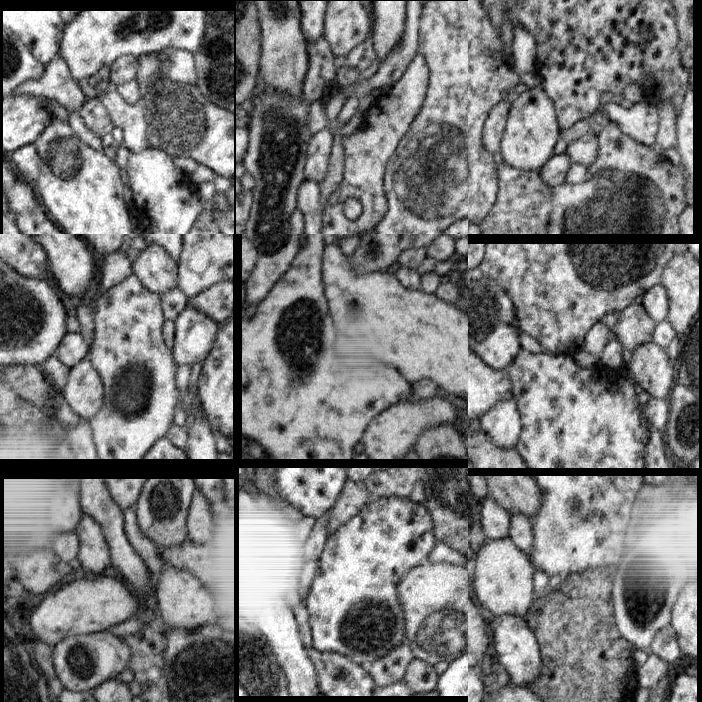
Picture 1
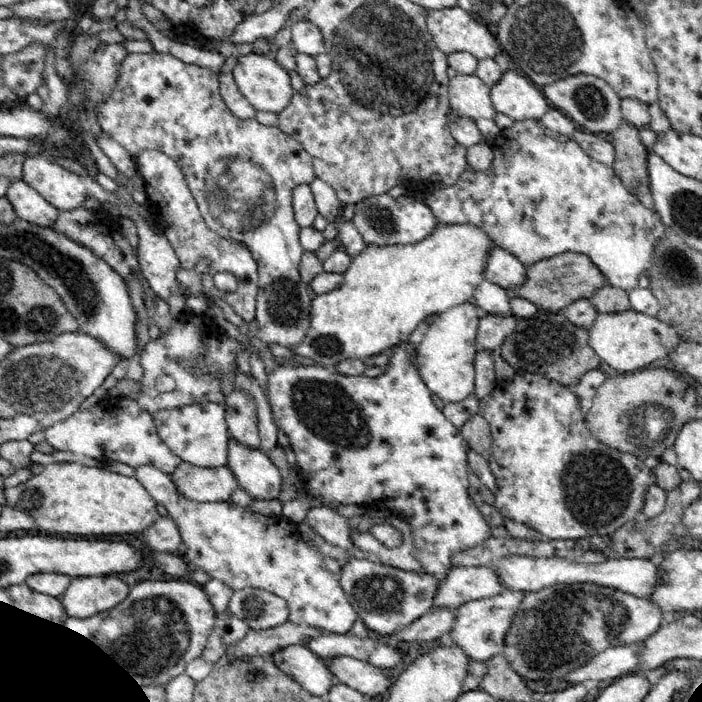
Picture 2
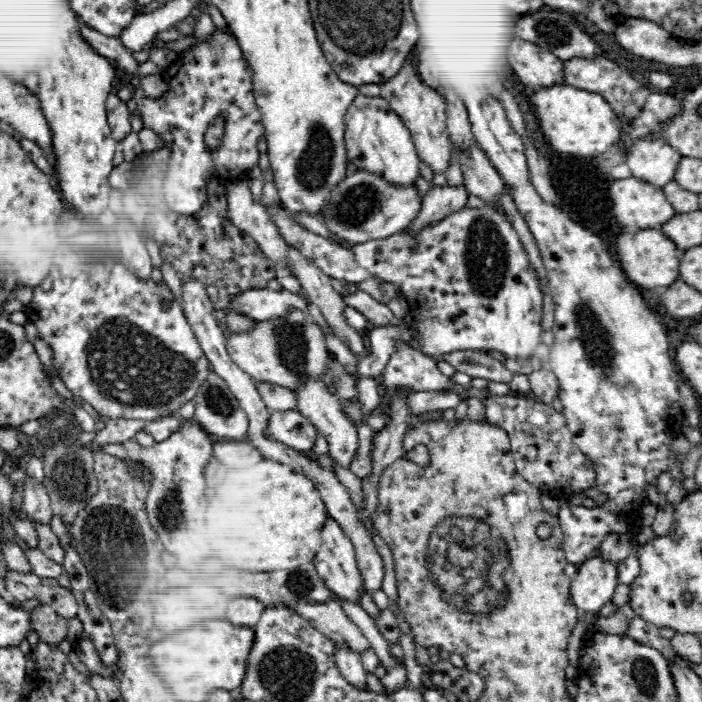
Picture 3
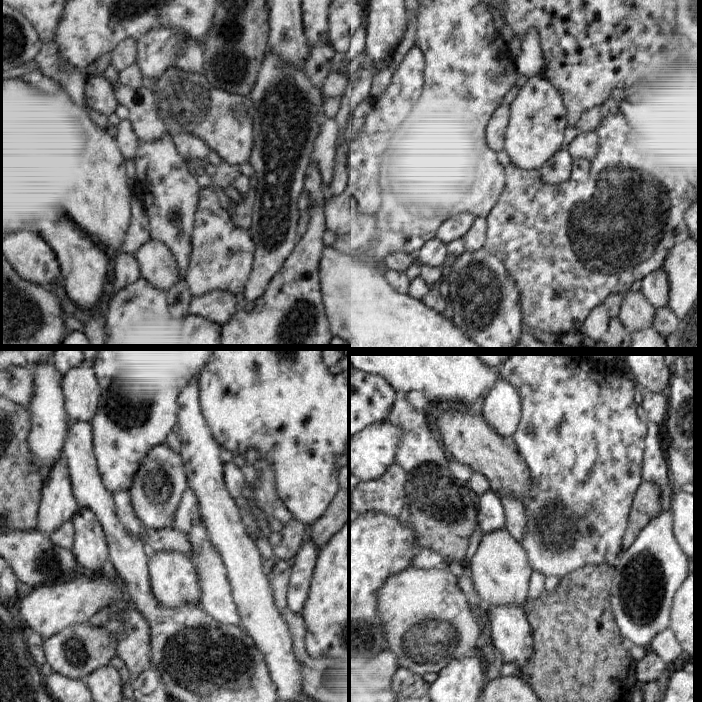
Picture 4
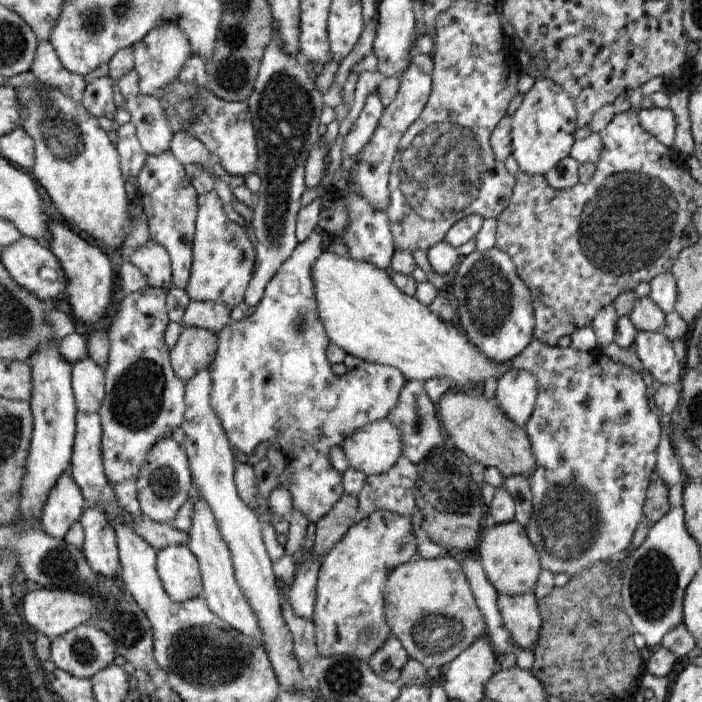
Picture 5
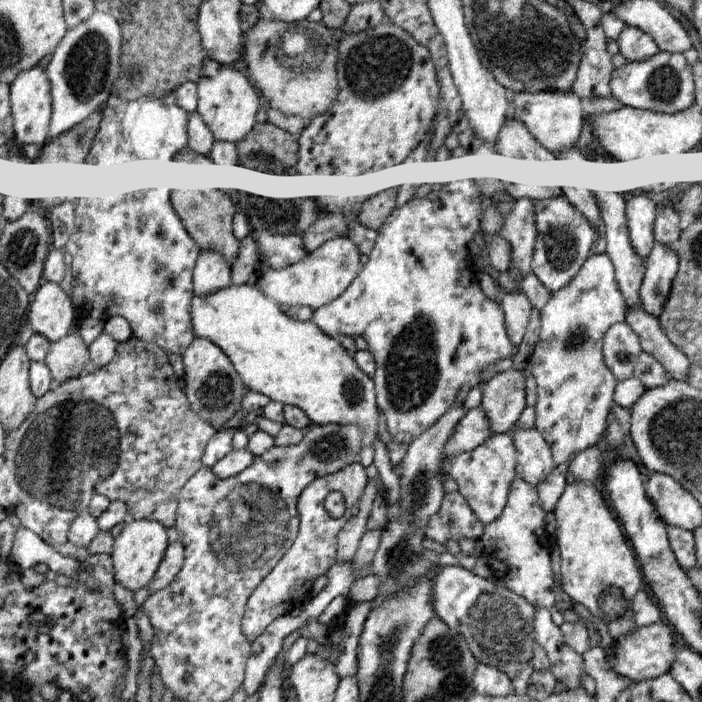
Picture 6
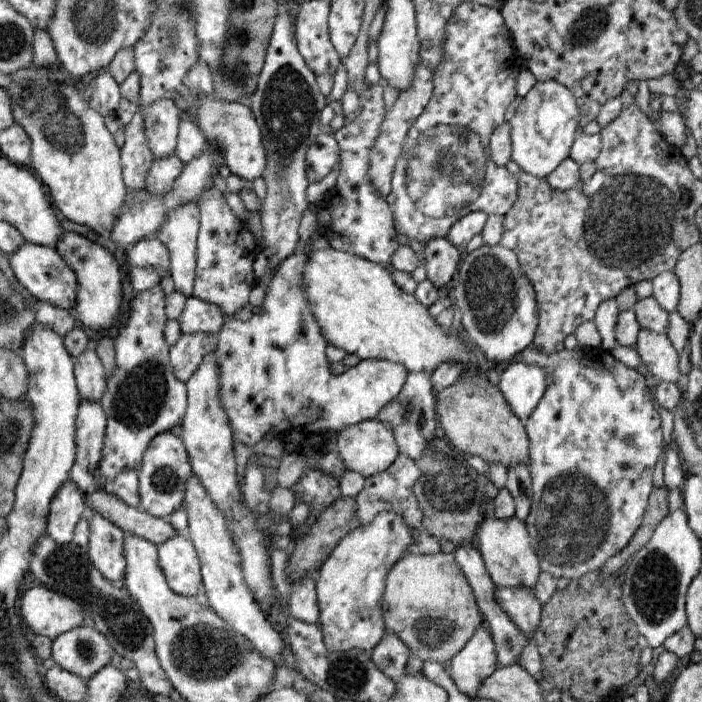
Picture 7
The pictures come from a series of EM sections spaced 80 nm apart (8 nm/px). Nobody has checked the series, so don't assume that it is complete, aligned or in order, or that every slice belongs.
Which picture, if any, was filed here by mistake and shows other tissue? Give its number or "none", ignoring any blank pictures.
3

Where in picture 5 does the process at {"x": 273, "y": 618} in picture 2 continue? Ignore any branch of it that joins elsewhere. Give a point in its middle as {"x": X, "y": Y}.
{"x": 88, "y": 377}

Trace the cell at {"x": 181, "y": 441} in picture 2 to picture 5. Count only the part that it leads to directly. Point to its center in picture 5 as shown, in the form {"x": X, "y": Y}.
{"x": 223, "y": 262}

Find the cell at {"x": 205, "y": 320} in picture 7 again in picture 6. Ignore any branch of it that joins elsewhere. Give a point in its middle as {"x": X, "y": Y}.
{"x": 472, "y": 429}

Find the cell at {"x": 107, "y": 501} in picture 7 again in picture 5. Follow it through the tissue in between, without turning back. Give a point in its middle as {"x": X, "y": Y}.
{"x": 160, "y": 535}

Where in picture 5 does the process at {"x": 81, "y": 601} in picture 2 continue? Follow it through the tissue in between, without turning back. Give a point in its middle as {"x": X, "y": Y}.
{"x": 24, "y": 259}

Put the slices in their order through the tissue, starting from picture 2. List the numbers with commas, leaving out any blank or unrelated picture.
2, 6, 1, 4, 5, 7

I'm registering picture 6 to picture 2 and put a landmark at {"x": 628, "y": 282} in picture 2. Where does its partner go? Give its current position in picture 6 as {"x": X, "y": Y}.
{"x": 176, "y": 117}

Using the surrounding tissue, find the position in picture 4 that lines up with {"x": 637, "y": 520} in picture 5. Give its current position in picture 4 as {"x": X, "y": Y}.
{"x": 628, "y": 525}

